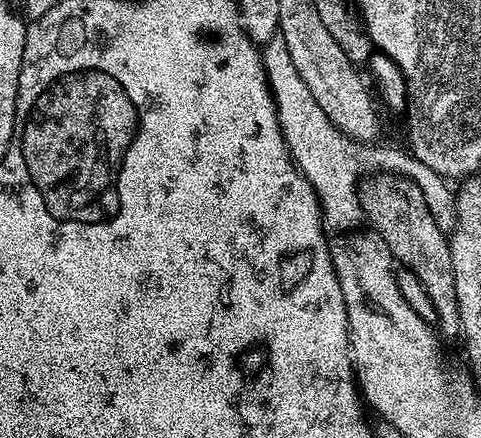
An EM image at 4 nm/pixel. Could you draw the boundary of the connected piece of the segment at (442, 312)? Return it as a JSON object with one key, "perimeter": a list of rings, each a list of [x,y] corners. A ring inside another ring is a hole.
{"perimeter":[[[384,174],[377,175],[374,179],[366,178],[360,184],[361,214],[367,223],[369,219],[368,226],[381,236],[394,260],[400,266],[402,263],[425,290],[425,295],[437,314],[435,323],[440,334],[456,336],[461,329],[459,301],[455,301],[455,273],[451,266],[451,249],[446,232],[441,232],[444,231],[442,224],[429,212],[423,193],[412,181],[400,175]]]}

